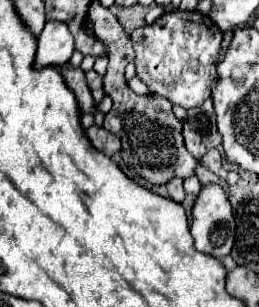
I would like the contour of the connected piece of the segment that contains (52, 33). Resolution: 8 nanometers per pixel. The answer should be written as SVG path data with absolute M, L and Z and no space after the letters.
M48 21L38 37L38 49L34 57L34 69L44 69L48 65L64 65L74 51L74 37L68 27L58 21Z

